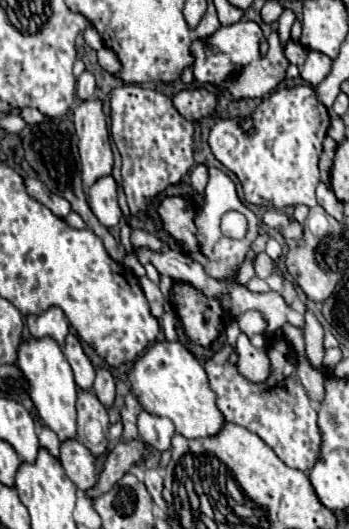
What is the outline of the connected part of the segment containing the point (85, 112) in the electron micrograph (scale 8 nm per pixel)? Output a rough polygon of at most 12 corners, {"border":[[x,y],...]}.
{"border":[[101,102],[75,112],[83,184],[113,172],[113,152]]}

